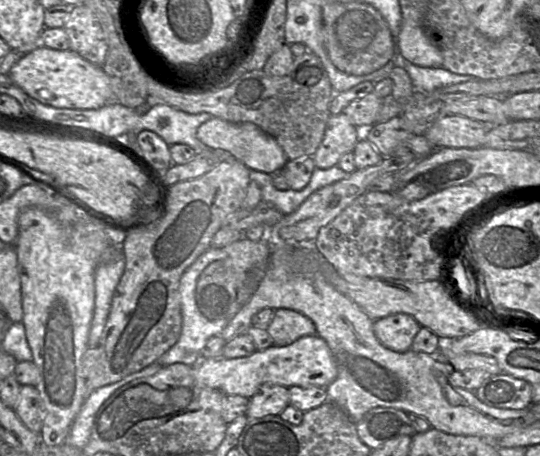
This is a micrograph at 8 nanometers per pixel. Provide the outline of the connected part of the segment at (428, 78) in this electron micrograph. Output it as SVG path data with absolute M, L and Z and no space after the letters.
M398 53L393 57L393 61L397 67L402 67L407 71L415 92L431 92L441 87L478 79L471 75L456 74L442 67L417 66L404 59Z

